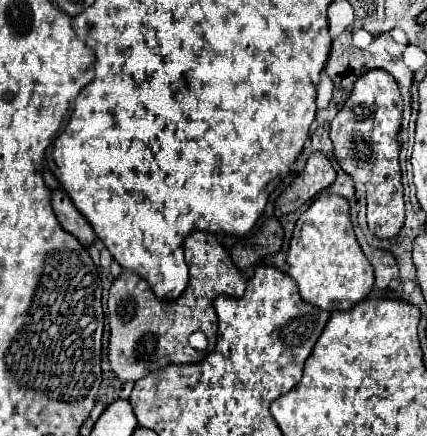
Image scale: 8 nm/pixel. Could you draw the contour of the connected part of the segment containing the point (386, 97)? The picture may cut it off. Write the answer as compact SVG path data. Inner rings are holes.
M384 69L364 73L354 83L350 97L330 123L330 139L334 157L340 167L354 179L366 185L368 197L368 227L380 237L394 237L404 225L404 191L398 165L398 129L402 121L402 97L398 85Z

